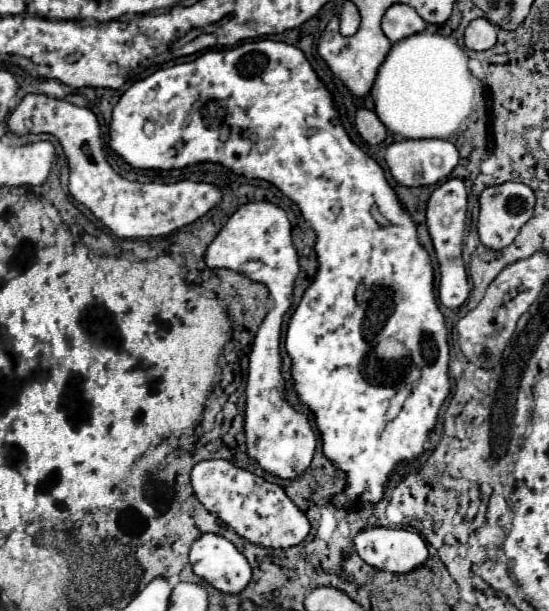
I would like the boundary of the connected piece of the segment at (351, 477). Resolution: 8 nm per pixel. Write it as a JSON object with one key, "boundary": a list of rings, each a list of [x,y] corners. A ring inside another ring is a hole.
{"boundary":[[[259,39],[259,41],[249,41],[241,43],[233,49],[221,49],[221,51],[207,51],[199,55],[193,61],[187,63],[177,63],[173,67],[157,69],[153,75],[135,81],[125,95],[121,95],[119,103],[113,109],[113,121],[109,125],[111,131],[111,149],[123,157],[131,167],[137,169],[181,169],[193,163],[201,161],[213,161],[213,163],[223,163],[225,167],[233,169],[235,173],[241,173],[249,179],[265,179],[273,183],[279,191],[283,191],[303,213],[305,221],[315,229],[317,233],[317,243],[315,243],[315,253],[319,261],[319,271],[313,279],[313,283],[307,287],[299,307],[295,309],[287,337],[285,337],[285,349],[291,357],[291,369],[293,369],[293,379],[295,379],[295,391],[299,393],[301,401],[315,413],[315,423],[321,431],[323,437],[323,451],[325,455],[341,469],[347,473],[347,487],[343,493],[339,493],[333,503],[335,505],[357,505],[357,501],[369,501],[377,503],[383,497],[385,483],[389,475],[397,469],[399,463],[409,463],[417,455],[423,453],[423,445],[429,437],[429,431],[437,423],[439,409],[443,401],[447,399],[451,391],[449,383],[449,345],[447,345],[447,323],[443,313],[439,311],[437,299],[433,295],[433,265],[429,261],[427,249],[419,243],[417,239],[417,227],[411,219],[411,213],[401,205],[395,189],[389,185],[385,179],[383,167],[369,157],[361,147],[357,147],[335,109],[333,95],[325,87],[325,83],[317,77],[315,69],[307,61],[305,53],[297,49],[295,45],[283,43],[283,41],[271,41],[271,39]],[[389,341],[397,341],[405,347],[405,355],[393,355],[393,349],[389,349]]]}

